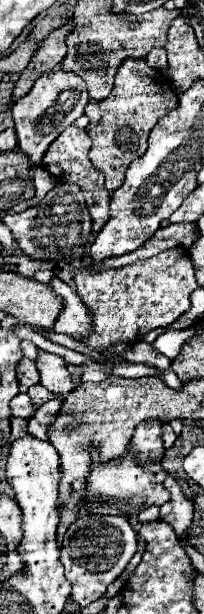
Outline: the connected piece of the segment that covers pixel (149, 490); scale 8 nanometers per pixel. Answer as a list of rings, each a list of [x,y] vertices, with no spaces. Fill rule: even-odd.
[[[88,446],[92,456],[92,468],[86,478],[86,494],[76,504],[76,508],[84,514],[108,514],[108,516],[138,516],[148,506],[162,506],[170,500],[170,492],[156,482],[154,472],[144,468],[140,460],[132,454],[124,454],[118,460],[104,462],[98,456],[98,450],[94,446]]]

